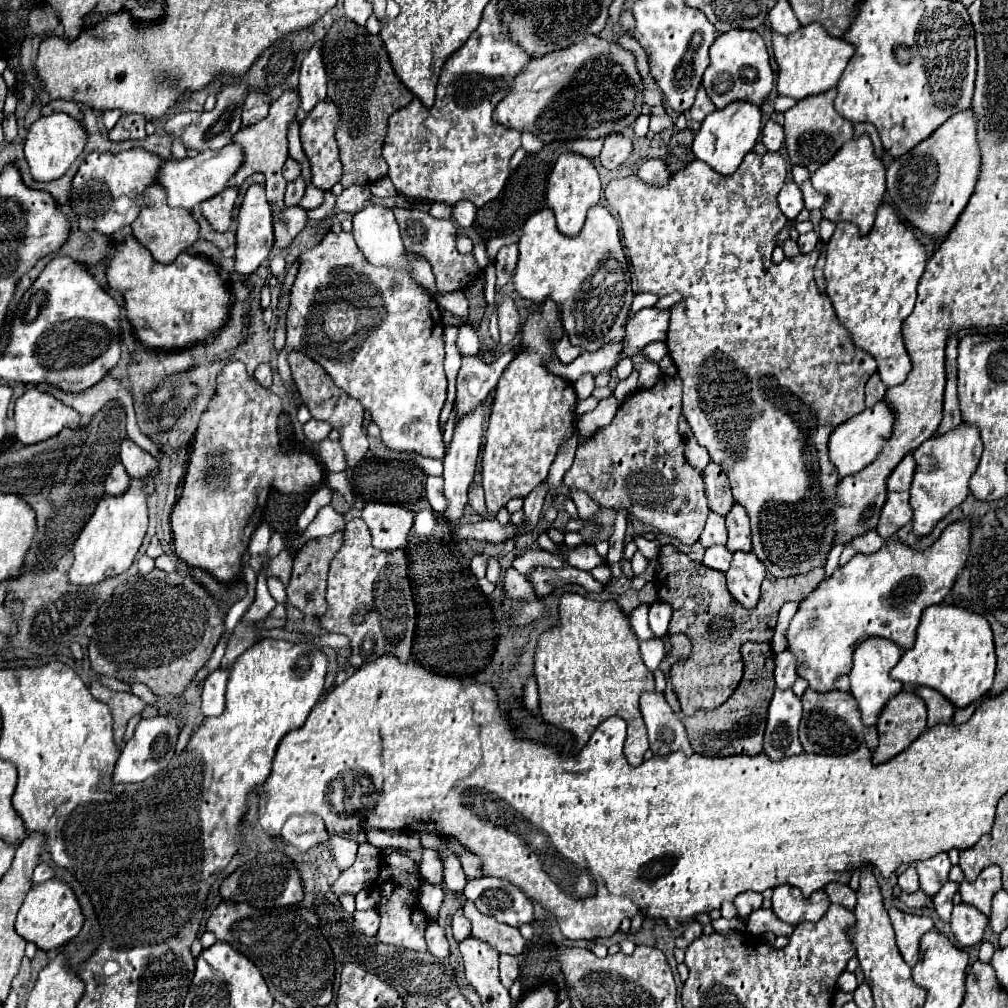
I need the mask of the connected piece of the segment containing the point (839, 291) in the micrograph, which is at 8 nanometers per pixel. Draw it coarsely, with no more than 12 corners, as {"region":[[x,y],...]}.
{"region":[[881,204],[839,222],[825,292],[885,386],[911,360],[901,324],[927,254]]}

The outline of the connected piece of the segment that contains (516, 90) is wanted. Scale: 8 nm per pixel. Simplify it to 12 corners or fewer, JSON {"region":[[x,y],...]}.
{"region":[[599,36],[533,58],[493,110],[543,142],[625,132],[631,52]]}

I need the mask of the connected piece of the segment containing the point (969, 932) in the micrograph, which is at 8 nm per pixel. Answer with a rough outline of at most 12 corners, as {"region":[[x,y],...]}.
{"region":[[953,906],[951,930],[963,948],[981,942],[989,920],[975,906]]}

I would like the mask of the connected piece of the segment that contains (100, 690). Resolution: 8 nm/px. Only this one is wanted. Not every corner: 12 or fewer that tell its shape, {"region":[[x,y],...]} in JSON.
{"region":[[91,684],[91,694],[111,708],[115,742],[121,744],[127,720],[145,702],[135,694]]}

